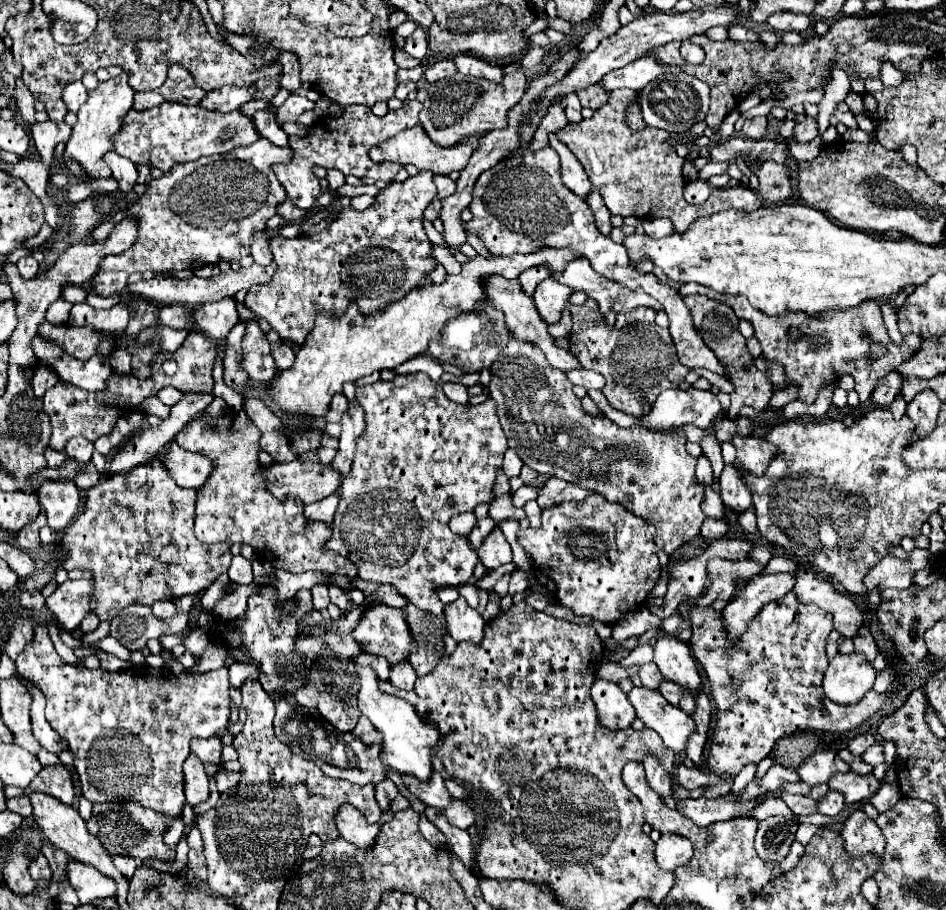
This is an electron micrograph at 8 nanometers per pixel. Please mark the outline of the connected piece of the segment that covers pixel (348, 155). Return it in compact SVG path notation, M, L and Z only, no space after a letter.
M411 100L401 110L389 112L383 118L377 118L369 108L365 106L345 106L341 116L321 116L305 138L301 136L289 136L289 148L293 150L293 158L287 164L273 164L273 172L277 180L283 184L287 196L293 200L295 206L309 210L322 193L319 179L311 174L315 166L323 168L337 168L345 176L357 176L357 178L371 178L371 180L383 180L391 182L393 176L399 172L399 168L393 168L393 164L375 164L369 158L369 148L395 136L401 130L413 128L419 124L417 114L421 112L421 102Z

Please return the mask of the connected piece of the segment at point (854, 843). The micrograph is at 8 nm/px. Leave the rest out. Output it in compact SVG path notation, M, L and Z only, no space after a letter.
M861 808L853 810L849 820L841 828L841 836L845 842L845 850L849 856L859 858L865 854L881 856L885 848L885 838L877 828L875 820L871 820Z

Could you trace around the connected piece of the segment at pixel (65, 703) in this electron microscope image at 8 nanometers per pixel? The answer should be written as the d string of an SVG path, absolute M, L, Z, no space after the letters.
M37 626L33 638L17 656L17 672L31 680L47 698L47 722L67 740L75 756L81 792L91 802L125 802L135 800L169 818L183 810L183 762L189 756L191 738L215 736L229 722L229 674L227 668L203 674L173 674L167 668L131 666L121 672L89 670L81 664L67 664L55 652L47 626Z

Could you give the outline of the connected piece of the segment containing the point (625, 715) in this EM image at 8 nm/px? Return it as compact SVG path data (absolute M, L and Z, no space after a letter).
M595 680L595 702L603 702L603 714L609 714L609 730L625 730L633 724L633 706L629 704L627 694L615 682Z

